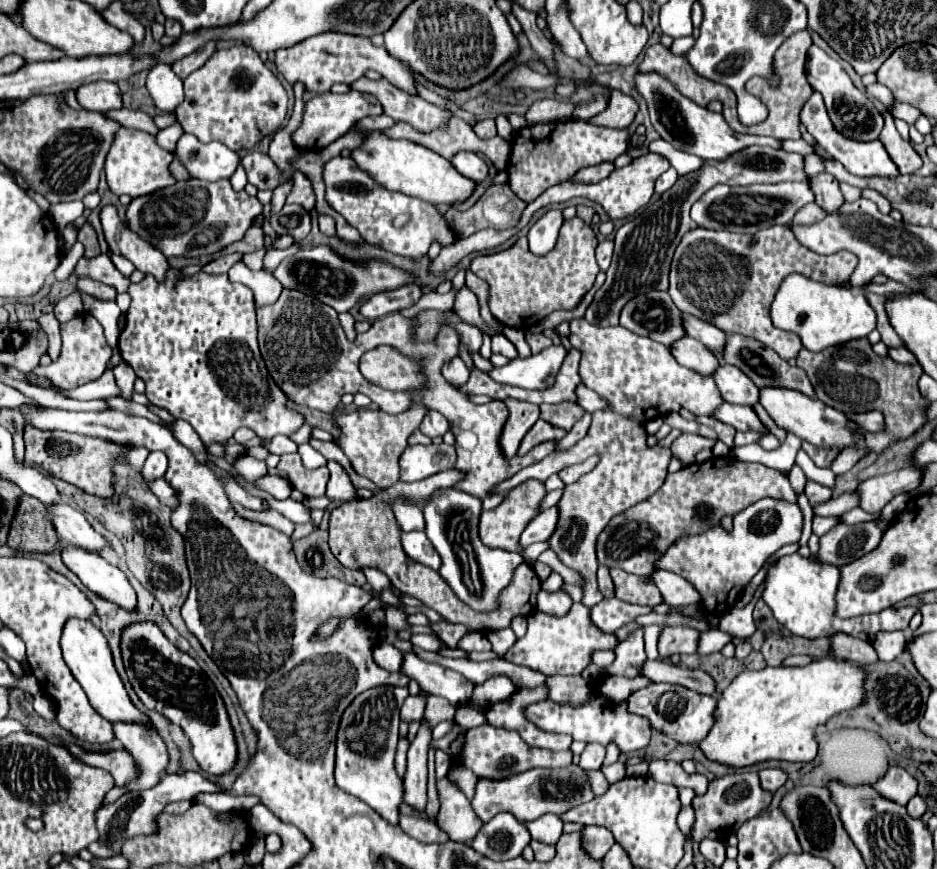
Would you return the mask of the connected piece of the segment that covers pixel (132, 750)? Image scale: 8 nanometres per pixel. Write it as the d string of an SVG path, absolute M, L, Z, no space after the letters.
M114 723L114 733L116 733L116 739L122 741L124 749L136 761L138 775L132 781L128 781L128 785L114 787L106 795L104 803L116 801L122 793L130 789L154 787L168 767L168 749L154 729L142 727L136 723Z

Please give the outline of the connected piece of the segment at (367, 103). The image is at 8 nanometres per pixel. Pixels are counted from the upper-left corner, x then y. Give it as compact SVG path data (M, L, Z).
M350 89L348 93L342 93L342 95L336 95L336 93L330 93L330 91L328 93L322 93L322 95L314 95L306 103L304 119L302 119L300 127L294 131L292 141L300 149L320 151L326 145L330 145L332 141L336 141L338 137L342 137L350 127L354 127L354 123L358 119L368 117L368 115L380 115L380 113L382 113L382 105L370 93L360 93L360 91Z

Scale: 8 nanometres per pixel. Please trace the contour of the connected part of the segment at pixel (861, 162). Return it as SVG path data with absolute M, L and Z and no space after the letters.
M814 93L808 99L808 103L804 105L804 109L800 113L800 119L802 119L802 125L808 129L808 133L818 141L818 145L826 153L830 153L834 159L838 159L844 165L844 169L850 171L852 175L858 175L858 177L898 177L900 175L900 171L896 169L896 163L888 157L888 153L880 141L870 141L870 143L852 141L848 137L842 137L832 127L832 121L828 119L828 113L826 113L826 107L824 107L820 93Z

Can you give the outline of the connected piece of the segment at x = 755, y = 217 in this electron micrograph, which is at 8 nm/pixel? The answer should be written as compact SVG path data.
M808 181L798 183L776 183L776 185L748 185L748 187L730 187L716 185L706 191L690 211L692 221L698 227L714 231L734 231L734 233L758 233L770 225L788 225L796 211L806 203L814 201Z

